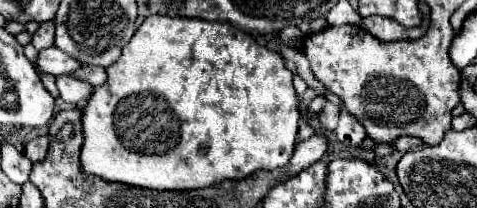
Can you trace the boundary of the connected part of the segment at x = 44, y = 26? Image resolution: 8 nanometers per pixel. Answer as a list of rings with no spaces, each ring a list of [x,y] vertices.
[[[53,20],[41,22],[39,28],[37,28],[37,32],[35,32],[33,38],[31,38],[31,44],[33,44],[37,50],[49,48],[49,46],[53,46],[53,38],[55,38],[55,22],[53,22]]]

